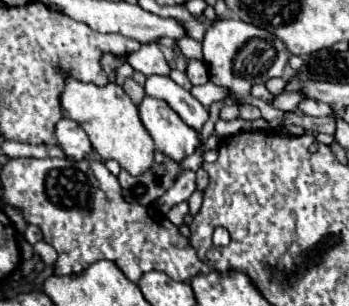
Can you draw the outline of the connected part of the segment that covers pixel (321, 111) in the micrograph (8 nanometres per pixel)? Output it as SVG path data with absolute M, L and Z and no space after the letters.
M304 99L298 109L304 113L304 115L312 115L312 117L326 117L326 115L332 115L332 107L318 101L318 99Z

